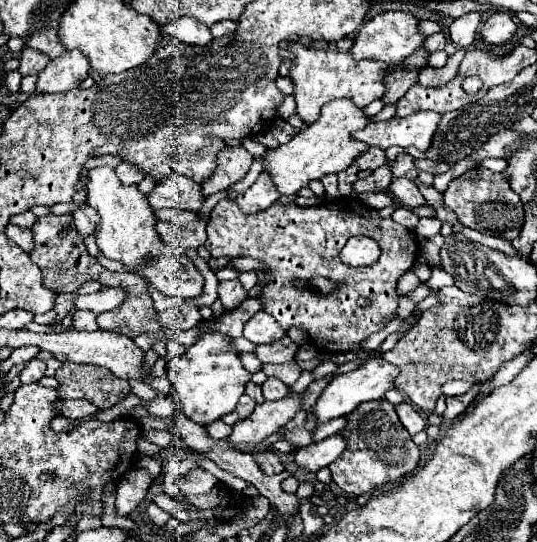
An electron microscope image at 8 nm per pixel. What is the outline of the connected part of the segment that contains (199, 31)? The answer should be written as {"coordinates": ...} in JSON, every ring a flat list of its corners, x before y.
{"coordinates":[[182,16,178,20,174,20,172,24,166,26,166,32,186,44,194,44,194,46,206,46,212,36,210,36,210,28,202,26,196,18,190,16]]}

